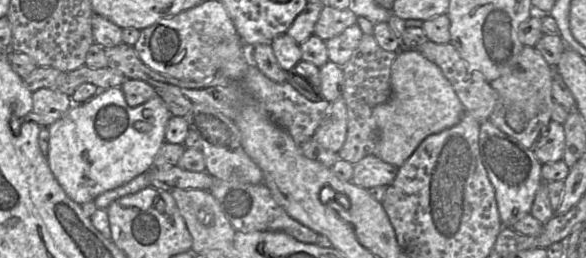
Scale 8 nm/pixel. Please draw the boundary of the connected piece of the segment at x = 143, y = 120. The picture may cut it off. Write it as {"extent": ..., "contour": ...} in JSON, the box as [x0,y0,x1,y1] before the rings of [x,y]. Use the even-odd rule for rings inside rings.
{"extent":[46,88,171,205],"contour":[[[121,88],[99,90],[93,99],[83,104],[73,104],[61,119],[48,127],[49,149],[46,158],[50,170],[72,201],[79,205],[94,201],[102,193],[129,183],[153,167],[154,158],[165,143],[166,127],[171,117],[158,93],[144,104],[130,107]]]}

